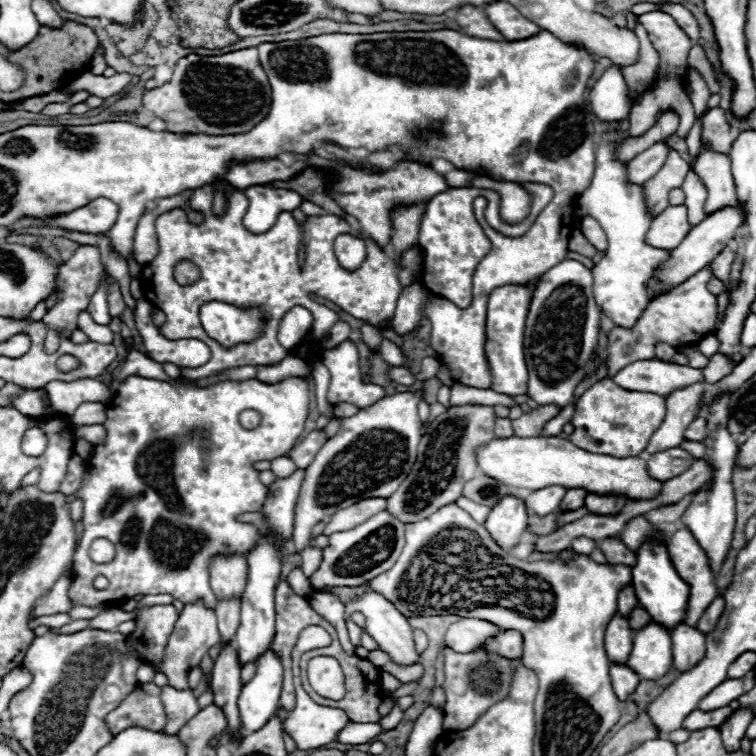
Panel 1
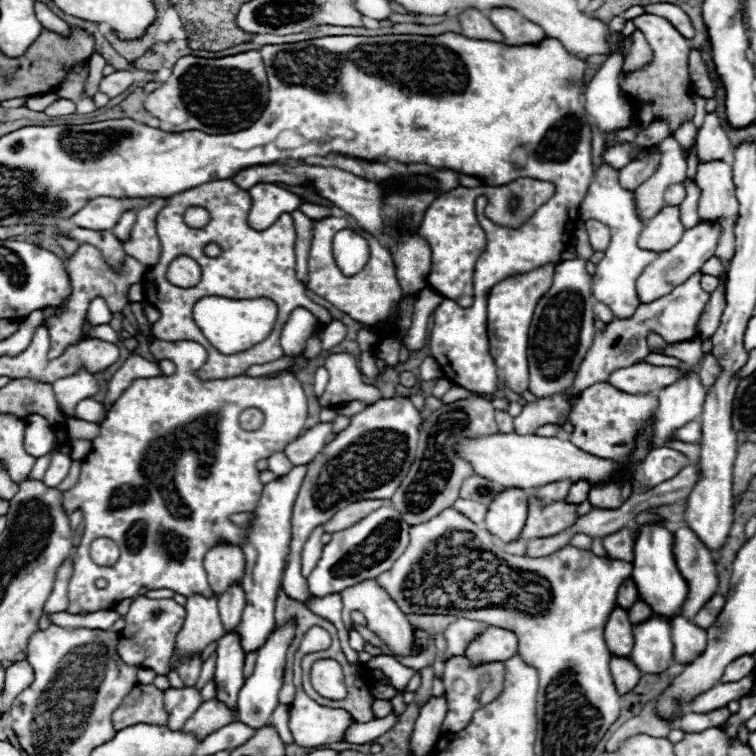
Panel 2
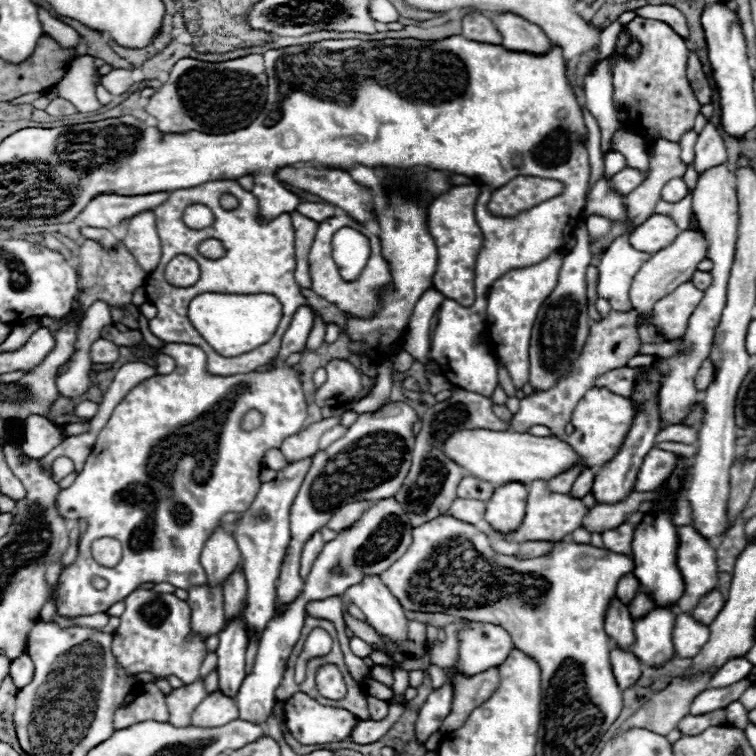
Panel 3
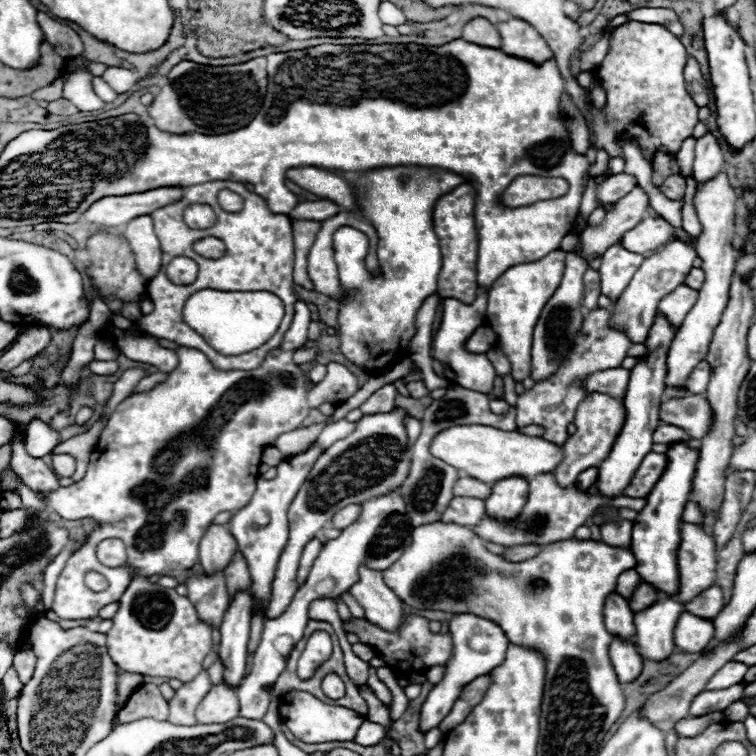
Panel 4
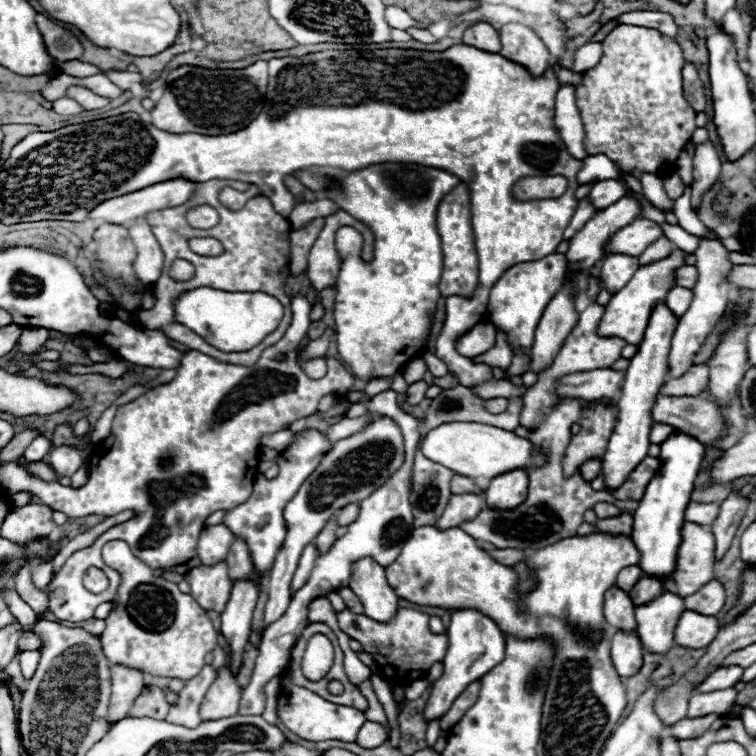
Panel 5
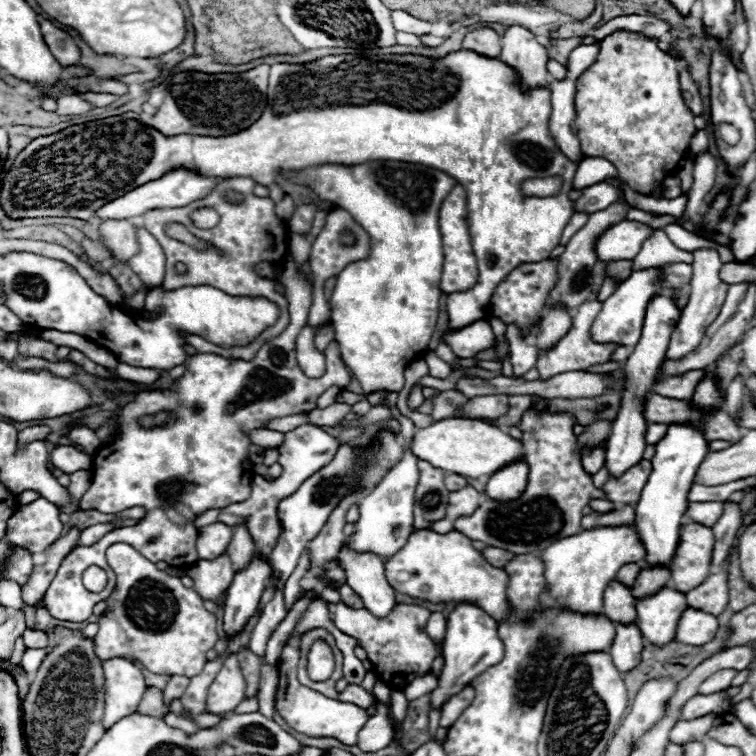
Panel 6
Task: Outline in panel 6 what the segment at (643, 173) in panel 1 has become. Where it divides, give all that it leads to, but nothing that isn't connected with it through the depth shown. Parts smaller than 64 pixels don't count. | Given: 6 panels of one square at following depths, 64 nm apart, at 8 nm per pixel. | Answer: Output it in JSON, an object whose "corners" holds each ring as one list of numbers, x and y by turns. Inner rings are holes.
{"corners":[[598,182,594,186,584,188,582,196,574,204,576,204,576,212,592,214,592,212,608,208,616,200,618,200,618,188,612,184,606,184,606,182]]}

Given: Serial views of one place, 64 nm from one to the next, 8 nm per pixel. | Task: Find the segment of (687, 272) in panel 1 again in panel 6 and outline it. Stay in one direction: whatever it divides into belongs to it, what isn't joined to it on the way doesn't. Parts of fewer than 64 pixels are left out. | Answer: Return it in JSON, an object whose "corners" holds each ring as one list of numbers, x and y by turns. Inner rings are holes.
{"corners":[[646,268,646,270,634,272,624,284,620,284,616,288,616,292,606,302,602,302,602,310,592,324,592,340,596,340,596,342,618,342,618,344,630,346,630,348,634,344,638,344,648,302,652,296,664,292,662,280,658,278,660,270,662,268]]}

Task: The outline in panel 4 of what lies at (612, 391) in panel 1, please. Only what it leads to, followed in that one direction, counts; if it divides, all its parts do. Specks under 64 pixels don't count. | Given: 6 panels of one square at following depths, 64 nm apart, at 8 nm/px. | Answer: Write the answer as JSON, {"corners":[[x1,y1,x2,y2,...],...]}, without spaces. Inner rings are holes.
{"corners":[[590,392,586,394,586,398,580,402,576,416,574,416,574,426,576,432,572,436,568,436,564,450,566,450,566,458,560,464,560,468,556,468,556,484,562,488,568,488,570,484,576,482,578,474,590,466,598,466,600,462,604,462,604,458,608,456,608,452,612,450,622,426,624,426,624,400,608,396,608,394,600,394,600,392]]}

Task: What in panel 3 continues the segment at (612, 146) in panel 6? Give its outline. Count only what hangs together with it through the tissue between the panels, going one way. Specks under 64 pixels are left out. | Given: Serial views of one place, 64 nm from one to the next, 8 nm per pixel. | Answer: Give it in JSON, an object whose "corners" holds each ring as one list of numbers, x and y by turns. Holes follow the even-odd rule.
{"corners":[[636,16,632,22,626,24,626,28,630,30,632,38,638,38,644,46,642,54,636,60,628,60,626,56,622,60,618,60,616,68,614,68,614,102,618,108,624,108,630,116,630,120,626,120,626,126,640,132,640,136,644,136,646,140,658,140,658,138,666,138,672,142,678,142,680,136,694,126,694,118,700,110,700,104,690,88,690,82,686,78,686,64,688,64,688,54,690,50,686,48,686,42,682,36,678,36,666,22,660,20,650,20,650,18,640,18]]}

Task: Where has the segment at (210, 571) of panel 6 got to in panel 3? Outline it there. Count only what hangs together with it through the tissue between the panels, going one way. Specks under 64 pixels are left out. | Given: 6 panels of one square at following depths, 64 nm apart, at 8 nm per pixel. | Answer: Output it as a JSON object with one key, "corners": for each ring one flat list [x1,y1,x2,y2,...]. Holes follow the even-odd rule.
{"corners":[[196,586,188,590,188,604,192,610,192,632,200,634,202,638,210,638,224,630,224,596,222,588,210,586]]}

